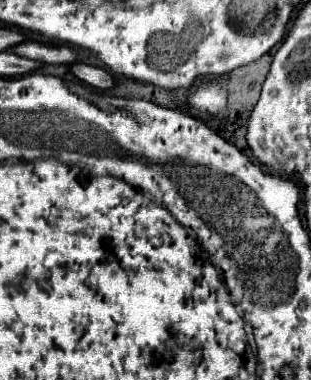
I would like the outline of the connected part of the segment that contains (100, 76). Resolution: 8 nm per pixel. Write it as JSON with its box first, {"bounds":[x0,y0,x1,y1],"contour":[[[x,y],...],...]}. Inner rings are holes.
{"bounds":[71,62,117,90],"contour":[[[77,62],[71,66],[71,72],[87,82],[89,86],[93,88],[99,88],[99,90],[109,90],[109,88],[115,88],[117,86],[117,80],[115,76],[111,76],[107,70],[103,68],[97,68],[97,66],[89,66],[89,64],[83,64],[83,62]]]}

